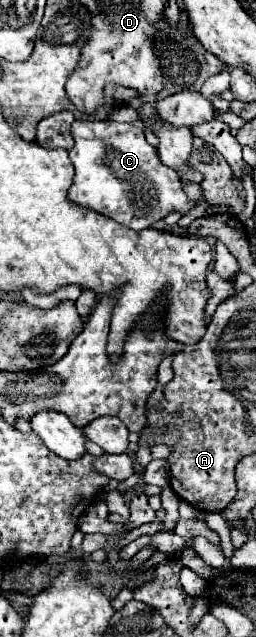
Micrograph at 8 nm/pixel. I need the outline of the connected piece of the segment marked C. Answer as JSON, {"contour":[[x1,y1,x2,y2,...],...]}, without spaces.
{"contour":[[75,120,71,132,75,140,75,146,69,150,69,158,75,166,73,186,69,188,71,202,87,206,131,230,151,228,171,212,187,216,201,204,183,192,177,172,161,164,157,150,145,140,143,130,131,122]]}

